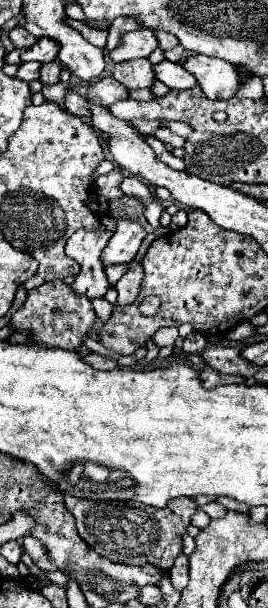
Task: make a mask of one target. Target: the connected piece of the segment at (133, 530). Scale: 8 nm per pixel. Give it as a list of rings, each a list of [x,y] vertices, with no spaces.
[[[46,475],[40,477],[48,487],[64,497],[66,509],[76,517],[76,529],[80,537],[98,555],[124,565],[152,563],[160,569],[170,569],[174,565],[174,559],[182,553],[182,537],[190,525],[192,515],[196,513],[196,503],[192,499],[174,499],[164,509],[150,507],[138,501],[90,501],[60,491],[58,485]]]

